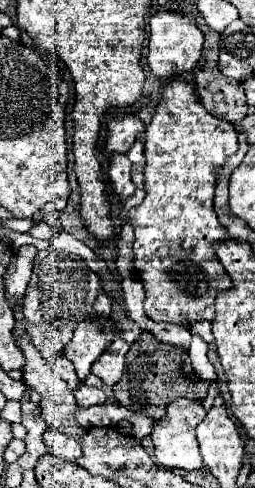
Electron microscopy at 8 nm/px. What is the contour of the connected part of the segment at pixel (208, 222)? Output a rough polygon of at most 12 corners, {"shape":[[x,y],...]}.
{"shape":[[182,78],[146,126],[128,212],[156,322],[214,320],[232,288],[214,244],[238,150]]}

